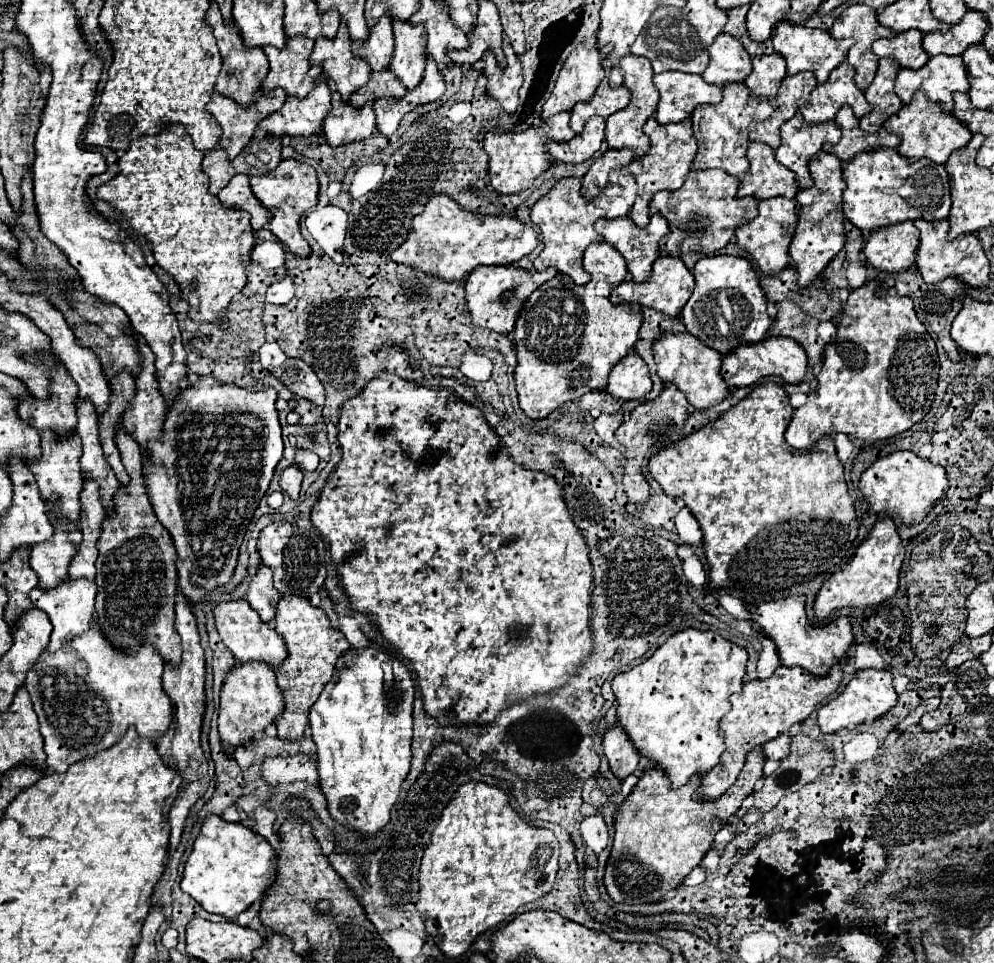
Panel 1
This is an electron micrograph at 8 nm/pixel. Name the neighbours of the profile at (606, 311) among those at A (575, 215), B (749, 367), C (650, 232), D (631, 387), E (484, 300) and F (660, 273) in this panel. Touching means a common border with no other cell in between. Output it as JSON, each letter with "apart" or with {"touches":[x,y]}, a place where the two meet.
{"A":{"touches":[574,281]},"B":"apart","C":{"touches":[621,255]},"D":{"touches":[615,365]},"E":{"touches":[529,296]},"F":{"touches":[621,304]}}

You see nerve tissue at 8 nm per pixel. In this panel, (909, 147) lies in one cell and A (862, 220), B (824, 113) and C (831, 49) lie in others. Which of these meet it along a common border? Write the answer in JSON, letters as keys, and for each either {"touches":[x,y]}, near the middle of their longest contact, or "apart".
{"A":{"touches":[919,158]},"B":"apart","C":"apart"}

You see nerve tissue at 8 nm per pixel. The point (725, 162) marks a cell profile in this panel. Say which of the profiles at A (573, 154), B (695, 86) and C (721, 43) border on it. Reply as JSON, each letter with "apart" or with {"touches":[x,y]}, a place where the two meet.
{"A":"apart","B":{"touches":[708,104]},"C":{"touches":[732,82]}}

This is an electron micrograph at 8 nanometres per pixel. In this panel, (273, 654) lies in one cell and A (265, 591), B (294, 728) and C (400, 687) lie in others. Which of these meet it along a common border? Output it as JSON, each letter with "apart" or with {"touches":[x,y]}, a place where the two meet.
{"A":{"touches":[257,613]},"B":{"touches":[284,642]},"C":"apart"}

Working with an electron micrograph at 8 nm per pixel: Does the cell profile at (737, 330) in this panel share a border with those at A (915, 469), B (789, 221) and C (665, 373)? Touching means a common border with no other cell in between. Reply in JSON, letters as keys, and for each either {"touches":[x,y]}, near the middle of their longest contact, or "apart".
{"A":"apart","B":{"touches":[755,268]},"C":{"touches":[704,343]}}

